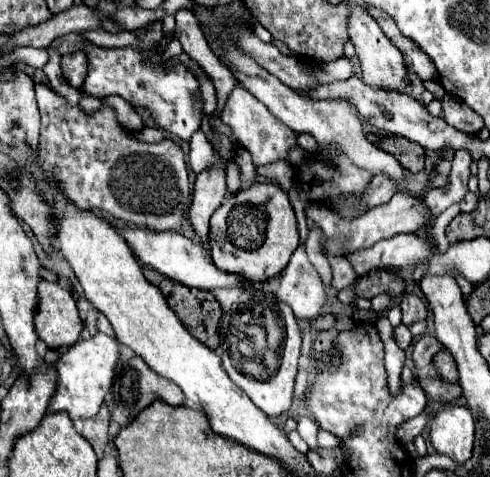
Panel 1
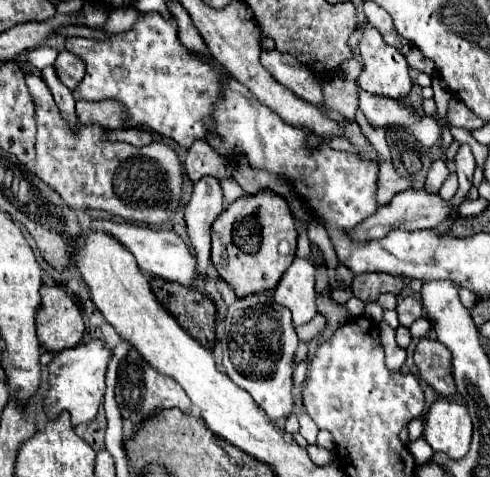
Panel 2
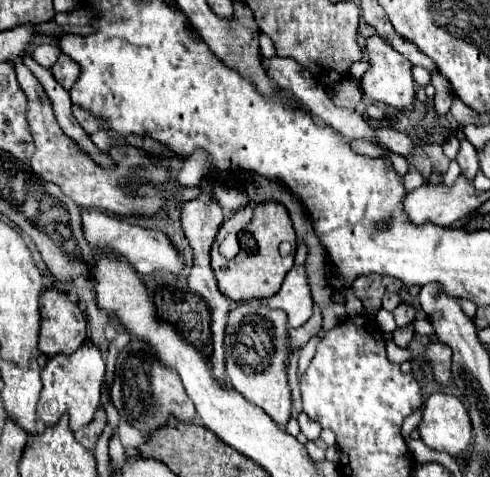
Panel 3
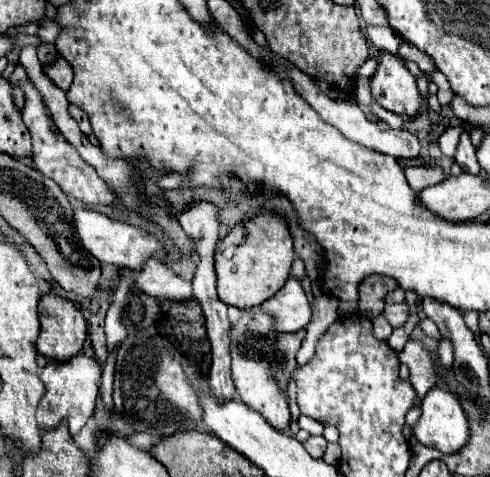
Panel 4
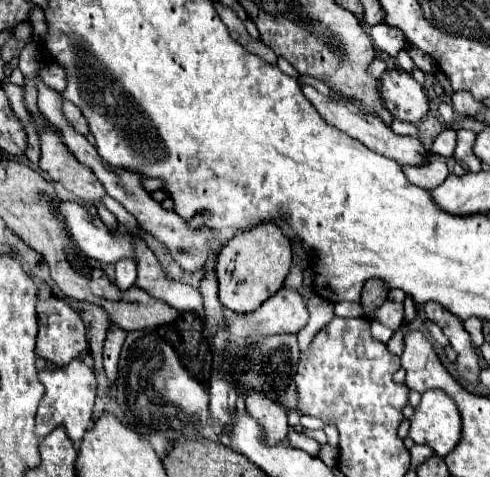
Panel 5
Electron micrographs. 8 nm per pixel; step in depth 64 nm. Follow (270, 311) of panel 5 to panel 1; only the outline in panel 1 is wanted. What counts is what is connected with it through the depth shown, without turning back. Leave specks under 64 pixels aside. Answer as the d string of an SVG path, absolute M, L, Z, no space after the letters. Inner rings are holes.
M305 245L298 246L290 258L290 264L284 268L276 298L286 302L298 320L314 320L324 308L324 284L308 260Z

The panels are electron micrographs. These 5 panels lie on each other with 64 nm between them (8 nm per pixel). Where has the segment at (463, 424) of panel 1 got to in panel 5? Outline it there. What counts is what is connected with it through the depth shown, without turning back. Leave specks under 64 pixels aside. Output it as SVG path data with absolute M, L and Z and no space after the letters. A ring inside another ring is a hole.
M440 390L424 392L410 418L408 436L416 444L430 446L438 456L446 456L458 444L460 432L462 420L454 400Z

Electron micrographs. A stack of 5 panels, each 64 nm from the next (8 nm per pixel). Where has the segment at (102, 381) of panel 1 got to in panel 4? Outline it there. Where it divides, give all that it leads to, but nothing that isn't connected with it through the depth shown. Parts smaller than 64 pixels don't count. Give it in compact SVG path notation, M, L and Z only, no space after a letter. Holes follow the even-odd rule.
M76 354L68 362L52 362L50 360L40 374L40 380L44 382L46 392L44 392L44 396L38 404L38 412L36 412L38 428L52 430L62 422L62 418L66 418L70 434L76 436L94 412L100 376L102 376L102 366L96 360L86 358L84 354Z

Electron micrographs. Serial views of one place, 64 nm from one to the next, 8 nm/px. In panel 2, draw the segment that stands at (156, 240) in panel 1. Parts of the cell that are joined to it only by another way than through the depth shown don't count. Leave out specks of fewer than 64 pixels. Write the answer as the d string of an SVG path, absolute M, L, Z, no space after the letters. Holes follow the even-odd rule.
M92 218L90 220L90 230L92 232L106 232L108 236L116 238L138 262L138 268L148 274L156 276L168 282L180 282L182 286L194 286L196 284L196 258L188 250L188 246L182 242L182 238L174 232L166 230L154 230L146 226L136 226L128 222L112 222L112 220L102 220L102 218Z

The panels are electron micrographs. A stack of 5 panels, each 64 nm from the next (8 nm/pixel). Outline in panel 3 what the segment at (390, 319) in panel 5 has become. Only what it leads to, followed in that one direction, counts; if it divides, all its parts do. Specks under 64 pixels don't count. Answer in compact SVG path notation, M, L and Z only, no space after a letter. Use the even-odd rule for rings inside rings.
M402 302L400 306L396 306L394 308L394 320L396 320L396 324L402 328L402 326L406 326L406 324L410 324L414 318L416 318L416 308L414 306L410 306L410 304L406 304L406 302Z

